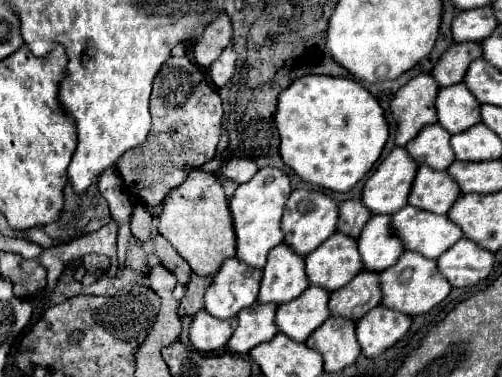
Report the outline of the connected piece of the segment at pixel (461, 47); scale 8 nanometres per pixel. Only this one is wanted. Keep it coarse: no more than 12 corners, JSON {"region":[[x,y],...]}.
{"region":[[478,42],[452,44],[432,70],[440,86],[464,80]]}

